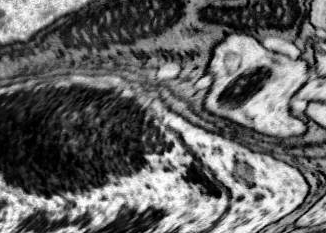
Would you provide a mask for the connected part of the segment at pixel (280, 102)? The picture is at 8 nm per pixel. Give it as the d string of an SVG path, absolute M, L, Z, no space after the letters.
M229 34L215 46L207 68L207 72L213 74L213 86L205 98L205 110L265 136L301 136L305 134L307 126L299 118L291 116L289 100L307 82L307 70L309 66L301 58L291 60L289 56L271 52L249 34Z

